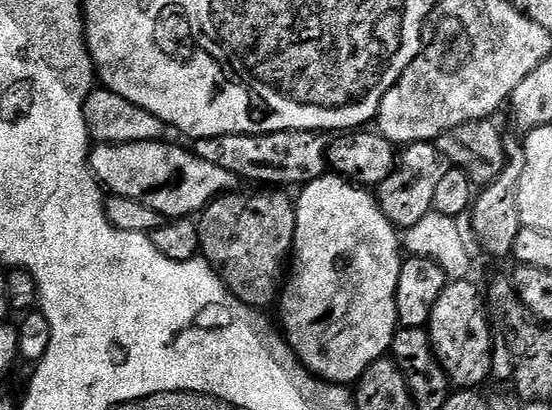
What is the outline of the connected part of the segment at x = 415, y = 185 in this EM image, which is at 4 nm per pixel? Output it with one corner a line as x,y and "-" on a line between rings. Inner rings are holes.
418,141
415,145
405,146
399,152
398,164
394,166
392,175
388,175
388,179
384,179
384,183
376,187
378,206
382,208
382,214
390,220
395,229
404,231
408,227
416,227
416,223
420,223
424,215
432,212
436,187
446,171
447,166
442,154
438,152
437,144

